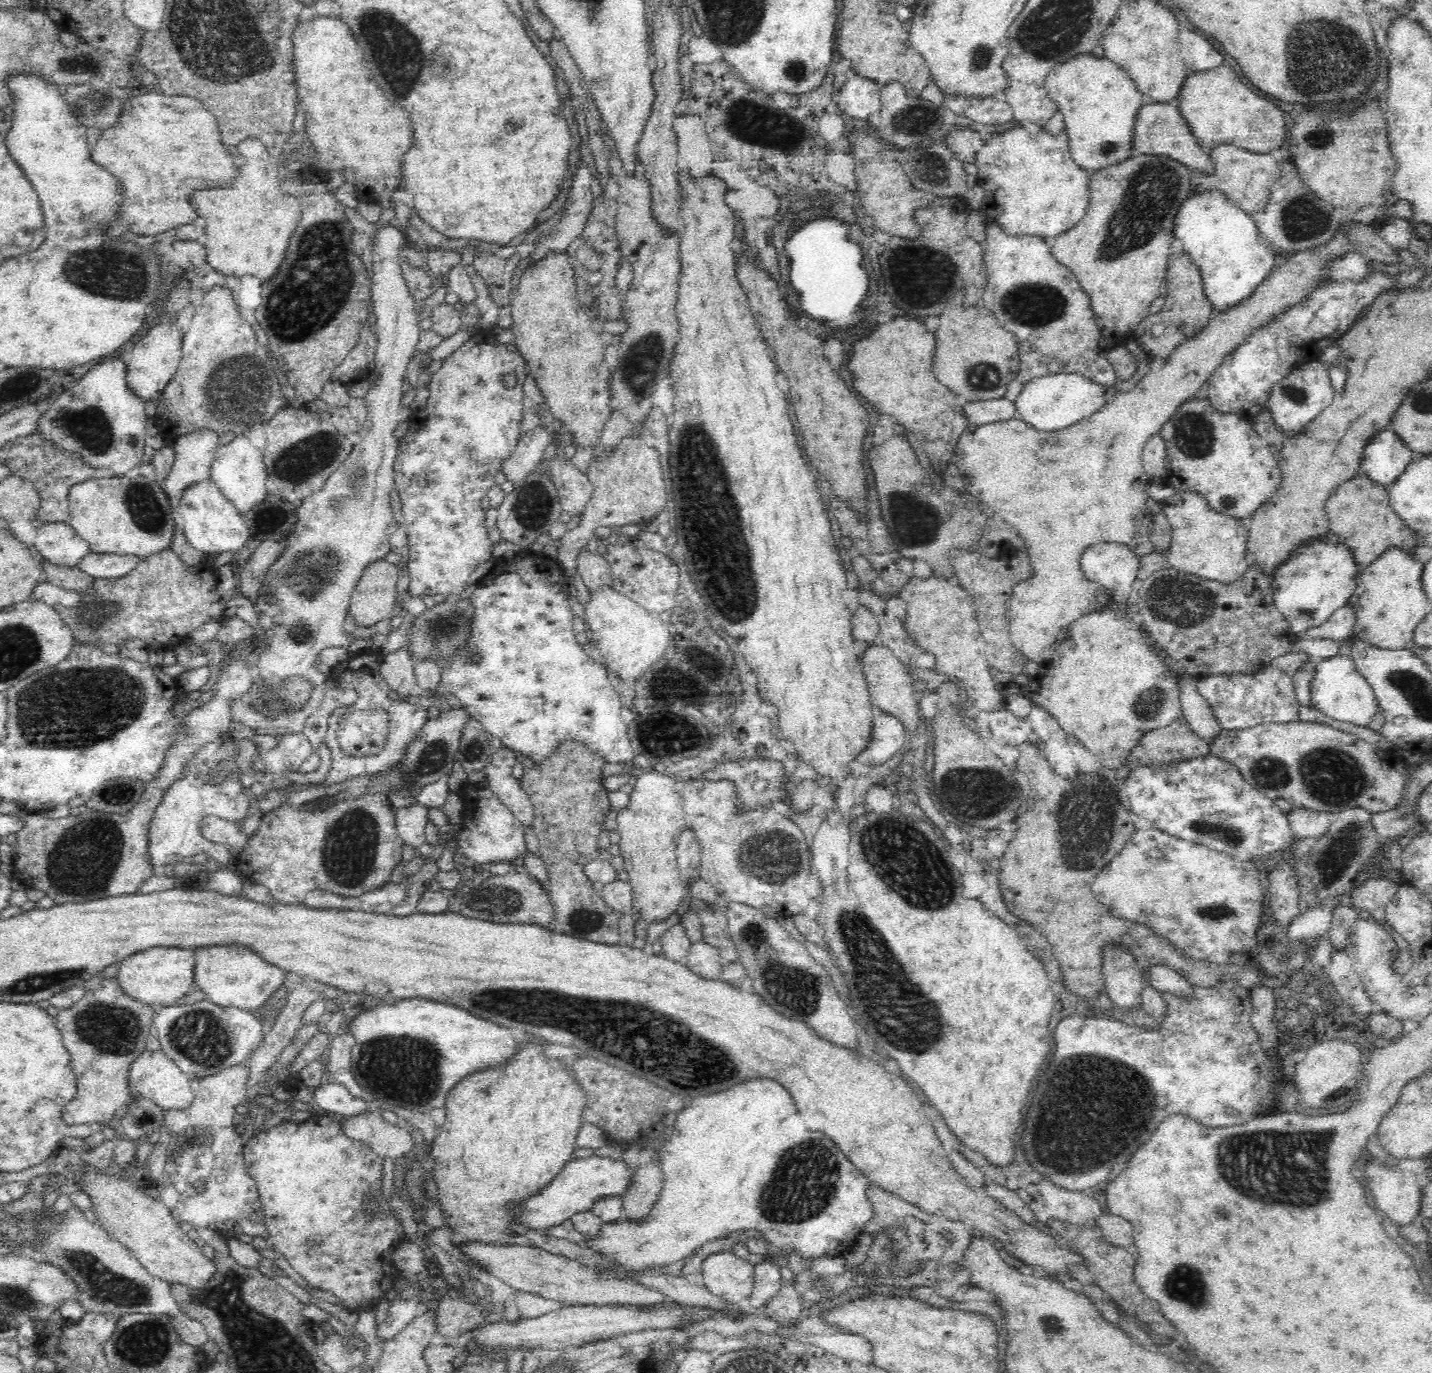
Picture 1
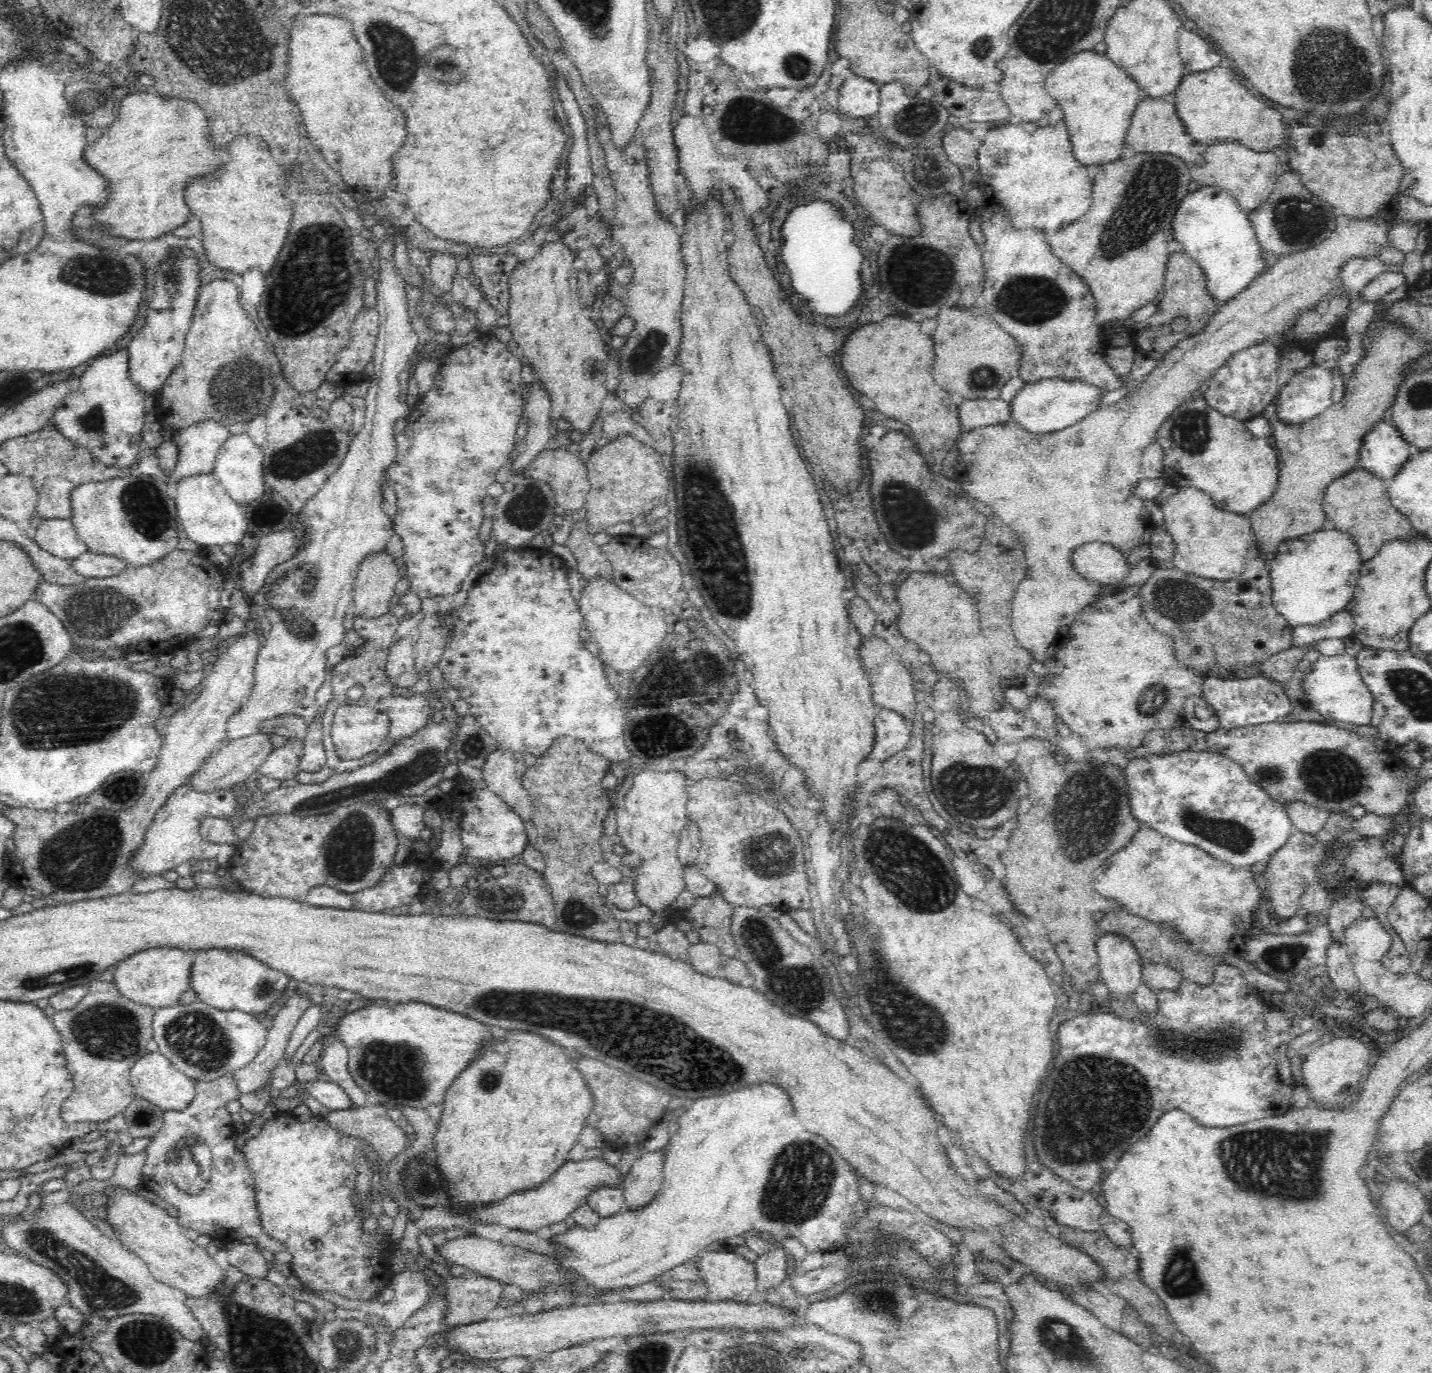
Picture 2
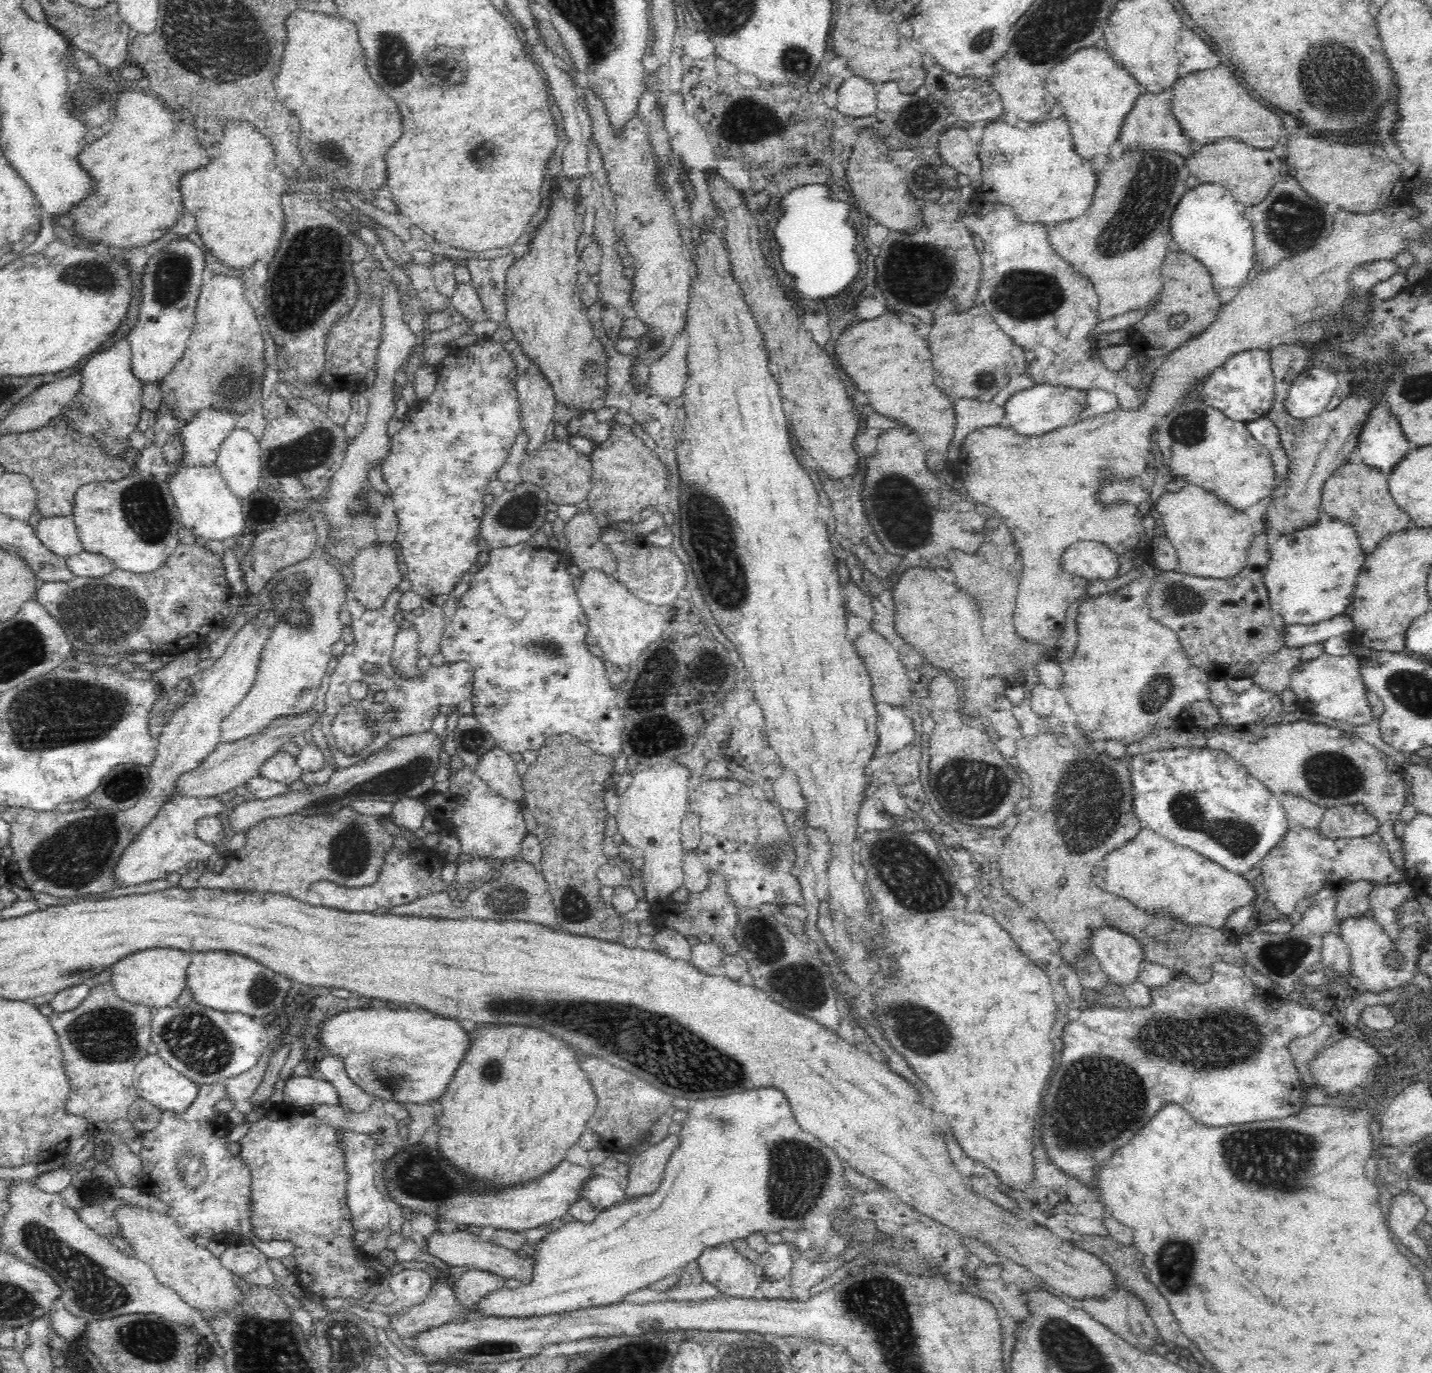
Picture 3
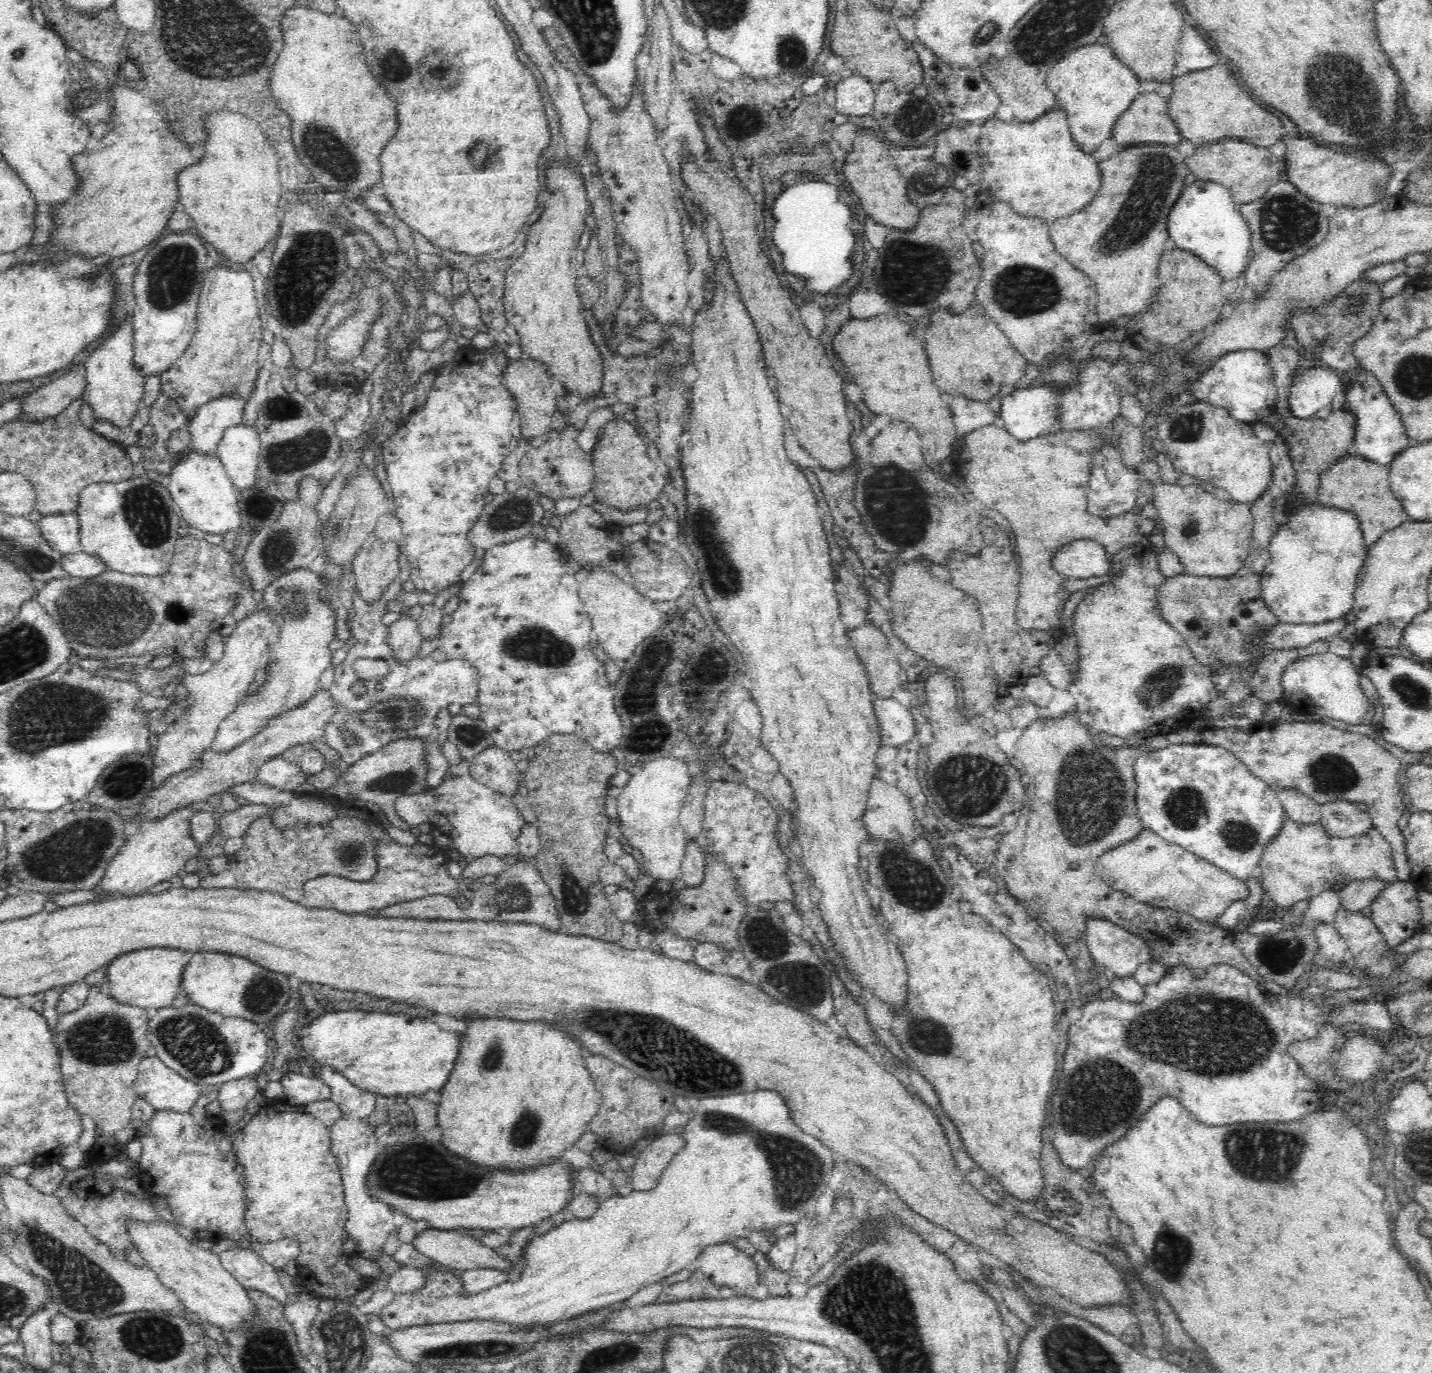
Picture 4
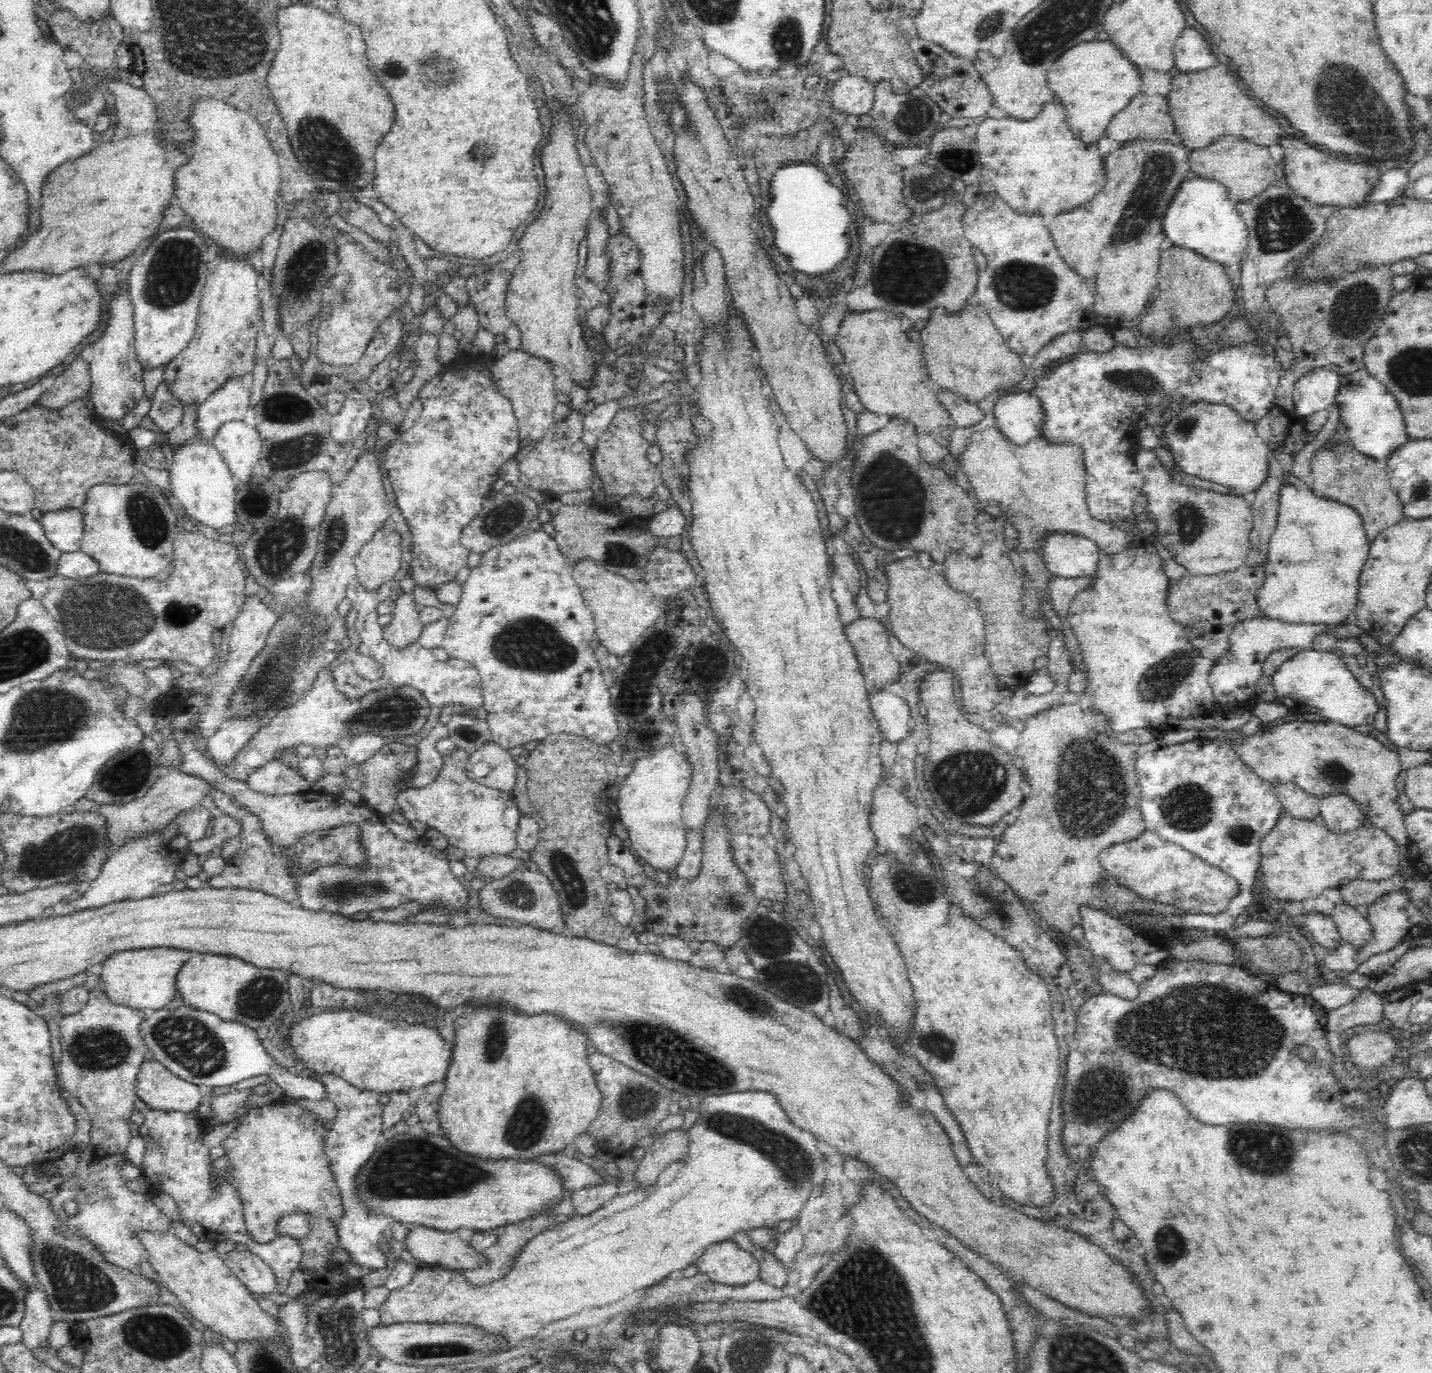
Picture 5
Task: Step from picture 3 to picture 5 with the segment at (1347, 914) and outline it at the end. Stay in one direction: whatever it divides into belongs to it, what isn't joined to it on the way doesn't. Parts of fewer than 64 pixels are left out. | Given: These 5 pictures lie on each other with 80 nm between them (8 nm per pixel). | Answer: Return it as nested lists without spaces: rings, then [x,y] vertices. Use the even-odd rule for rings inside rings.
[[[1394,874],[1392,878],[1383,881],[1373,881],[1364,879],[1354,879],[1346,882],[1344,886],[1339,888],[1341,897],[1346,905],[1356,909],[1358,906],[1370,907],[1382,895],[1390,892],[1392,889],[1405,888],[1408,882],[1406,878],[1402,878],[1401,874]]]

